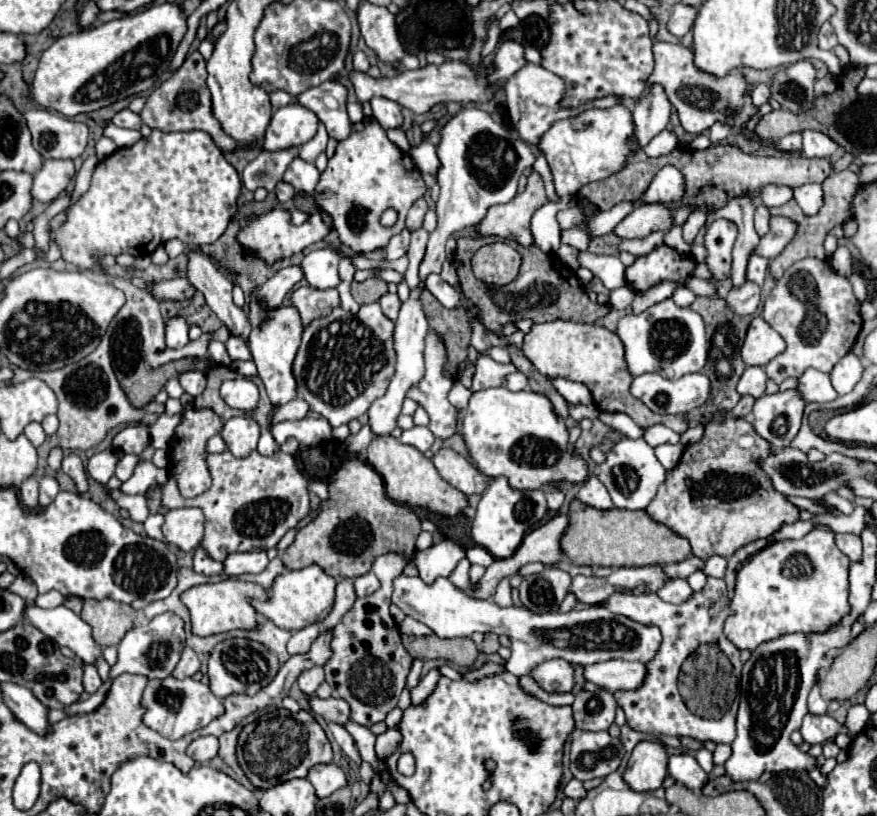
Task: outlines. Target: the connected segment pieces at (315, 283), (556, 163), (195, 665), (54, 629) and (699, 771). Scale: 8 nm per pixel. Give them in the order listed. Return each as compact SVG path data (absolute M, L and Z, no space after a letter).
M311 250L303 260L301 260L301 270L305 280L309 282L311 288L333 288L341 282L339 278L339 256L329 250Z
M617 104L611 106L609 110L591 108L577 114L577 118L555 122L543 134L539 152L545 154L551 166L557 194L565 196L565 194L577 194L581 186L593 180L603 180L617 174L617 170L623 170L627 162L641 152L641 146L633 138L633 116L629 106Z
M185 648L179 664L173 670L173 676L175 678L187 678L187 676L193 676L195 672L199 672L199 668L201 668L201 662L199 662L197 654L191 648Z
M29 602L25 606L25 618L59 646L71 648L83 662L93 664L101 656L101 648L91 636L91 626L63 604L47 610Z
M691 754L669 756L667 770L677 784L683 784L689 790L701 790L707 782L707 774L703 772L703 768L697 764L697 760Z

